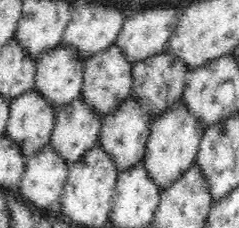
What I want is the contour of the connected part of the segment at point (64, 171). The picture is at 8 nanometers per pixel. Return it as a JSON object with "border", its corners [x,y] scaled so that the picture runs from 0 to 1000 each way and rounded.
{"border":[[[205,627],[109,693],[109,741],[67,825],[71,851],[109,895],[192,930],[213,895],[251,877],[289,741],[293,724]]]}

